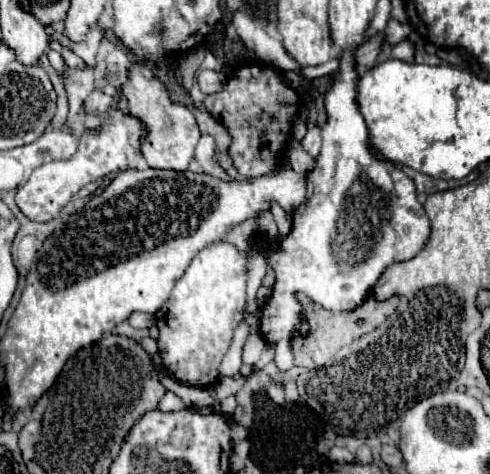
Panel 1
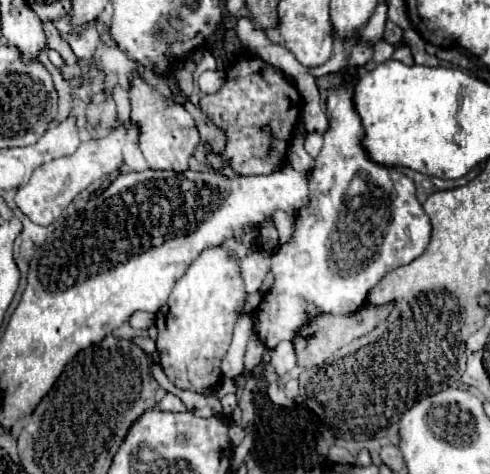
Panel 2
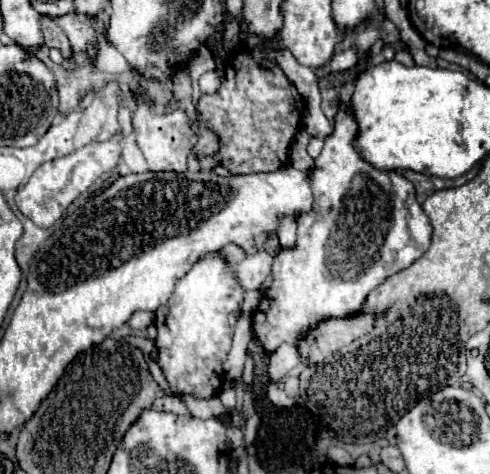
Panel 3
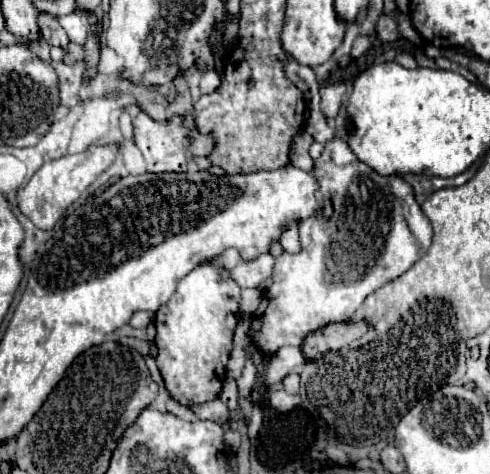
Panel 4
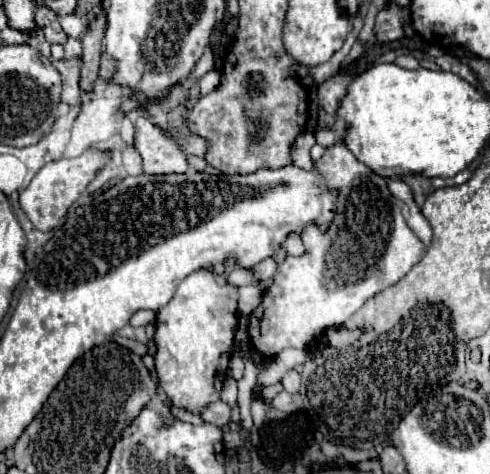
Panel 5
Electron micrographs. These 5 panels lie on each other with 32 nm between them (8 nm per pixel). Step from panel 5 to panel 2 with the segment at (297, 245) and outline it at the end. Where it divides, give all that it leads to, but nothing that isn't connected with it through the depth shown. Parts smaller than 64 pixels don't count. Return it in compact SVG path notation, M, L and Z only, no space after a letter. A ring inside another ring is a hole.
M276 210L274 213L274 223L279 235L279 243L285 244L292 238L292 234L294 233L294 218L282 210Z

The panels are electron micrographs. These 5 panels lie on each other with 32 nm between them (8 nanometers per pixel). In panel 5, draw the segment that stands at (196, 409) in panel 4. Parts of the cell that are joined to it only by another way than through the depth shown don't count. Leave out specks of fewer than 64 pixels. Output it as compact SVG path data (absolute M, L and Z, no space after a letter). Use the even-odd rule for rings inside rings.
M218 400L218 402L208 404L208 406L202 410L200 418L206 420L206 422L212 422L212 424L226 426L226 424L230 422L230 414L232 414L232 408L230 408L228 404L224 404L222 400Z

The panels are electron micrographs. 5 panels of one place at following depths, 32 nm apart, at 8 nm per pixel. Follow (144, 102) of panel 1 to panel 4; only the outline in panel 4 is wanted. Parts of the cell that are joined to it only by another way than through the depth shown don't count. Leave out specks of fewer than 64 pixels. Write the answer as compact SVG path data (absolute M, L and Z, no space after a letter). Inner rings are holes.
M146 110L134 118L134 142L142 150L148 172L186 172L186 150L190 146L190 130L184 126L184 116L154 120Z

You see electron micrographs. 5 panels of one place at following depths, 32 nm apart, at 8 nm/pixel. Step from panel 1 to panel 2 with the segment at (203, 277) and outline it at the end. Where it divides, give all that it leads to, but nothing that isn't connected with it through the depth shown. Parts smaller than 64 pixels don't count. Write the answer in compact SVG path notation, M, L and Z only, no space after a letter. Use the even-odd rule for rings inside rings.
M226 246L200 252L186 274L174 284L168 304L156 312L160 366L180 388L210 392L220 382L220 362L232 342L232 330L242 316L246 302L240 260Z

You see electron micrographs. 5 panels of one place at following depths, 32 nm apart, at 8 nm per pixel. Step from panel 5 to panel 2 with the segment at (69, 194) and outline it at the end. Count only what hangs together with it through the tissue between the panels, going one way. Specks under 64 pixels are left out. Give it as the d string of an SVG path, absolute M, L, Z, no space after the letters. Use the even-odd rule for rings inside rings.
M118 122L118 126L114 126L108 132L108 136L104 136L100 140L82 142L80 148L72 156L52 160L52 162L42 164L40 168L36 168L32 172L30 180L18 188L16 206L36 224L48 226L50 222L54 222L62 214L62 210L72 202L72 198L78 196L82 190L86 190L94 180L122 168L122 164L124 164L122 148L126 144L128 130L136 130L136 124L128 122L128 126L124 126L122 122Z

